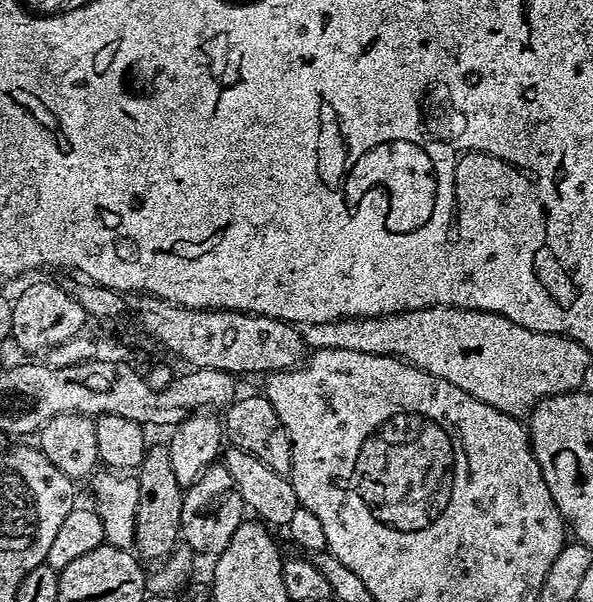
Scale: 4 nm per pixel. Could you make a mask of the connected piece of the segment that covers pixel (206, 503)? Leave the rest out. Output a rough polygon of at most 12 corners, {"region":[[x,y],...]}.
{"region":[[216,462],[185,489],[181,540],[208,558],[245,519],[233,474]]}

